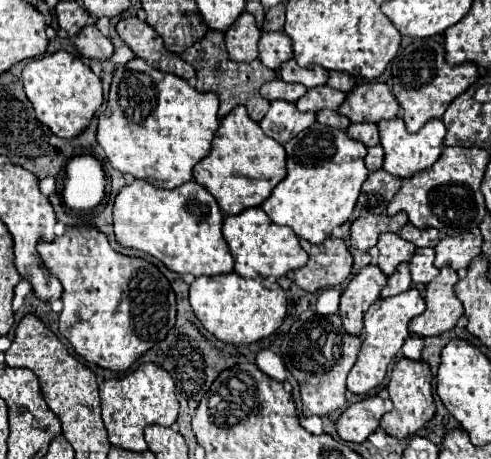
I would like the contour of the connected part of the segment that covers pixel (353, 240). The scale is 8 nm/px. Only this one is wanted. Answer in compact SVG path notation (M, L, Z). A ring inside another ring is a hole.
M398 212L394 218L386 214L366 214L352 222L350 228L350 244L358 250L368 250L376 246L378 236L384 232L400 232L402 226L408 224L406 212Z

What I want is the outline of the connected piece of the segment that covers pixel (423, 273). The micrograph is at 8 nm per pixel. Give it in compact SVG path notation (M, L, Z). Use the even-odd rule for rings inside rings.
M416 248L408 266L414 284L430 284L438 276L438 268L434 266L434 248Z

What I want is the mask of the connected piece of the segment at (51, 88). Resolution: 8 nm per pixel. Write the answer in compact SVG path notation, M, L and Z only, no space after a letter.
M64 50L30 60L24 66L22 80L26 98L32 102L36 118L58 138L76 138L80 132L84 132L104 102L100 78L88 68L88 64L84 64L84 60Z

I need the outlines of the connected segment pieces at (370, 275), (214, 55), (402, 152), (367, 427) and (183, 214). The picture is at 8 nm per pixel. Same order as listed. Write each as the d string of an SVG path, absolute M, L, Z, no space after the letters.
M364 266L346 286L340 296L340 318L348 334L362 334L362 318L370 304L380 298L380 290L386 286L386 276L378 266Z
M210 30L202 40L194 42L190 48L186 48L182 58L186 62L190 62L196 70L196 88L200 92L214 92L218 96L218 100L220 100L218 116L220 118L224 118L224 114L230 114L230 110L234 110L240 104L246 106L248 116L254 122L260 122L264 118L264 114L268 112L270 102L260 96L260 86L276 78L274 70L268 70L260 60L232 62L228 58L228 52L226 52L226 46L224 46L224 34L214 32L214 30Z
M394 118L394 120L382 120L378 122L378 130L380 130L380 144L384 148L384 170L390 172L392 176L398 176L402 180L414 176L416 172L428 170L430 166L434 166L436 158L442 154L442 140L446 134L446 128L442 126L442 120L430 120L426 122L416 134L406 132L402 118Z
M380 396L364 398L340 414L336 420L336 432L346 442L364 442L378 428L384 414L386 408Z
M144 180L124 186L114 202L114 236L124 248L148 252L168 270L184 276L230 274L234 258L222 238L224 216L218 202L200 184L186 182L174 190L160 190Z

